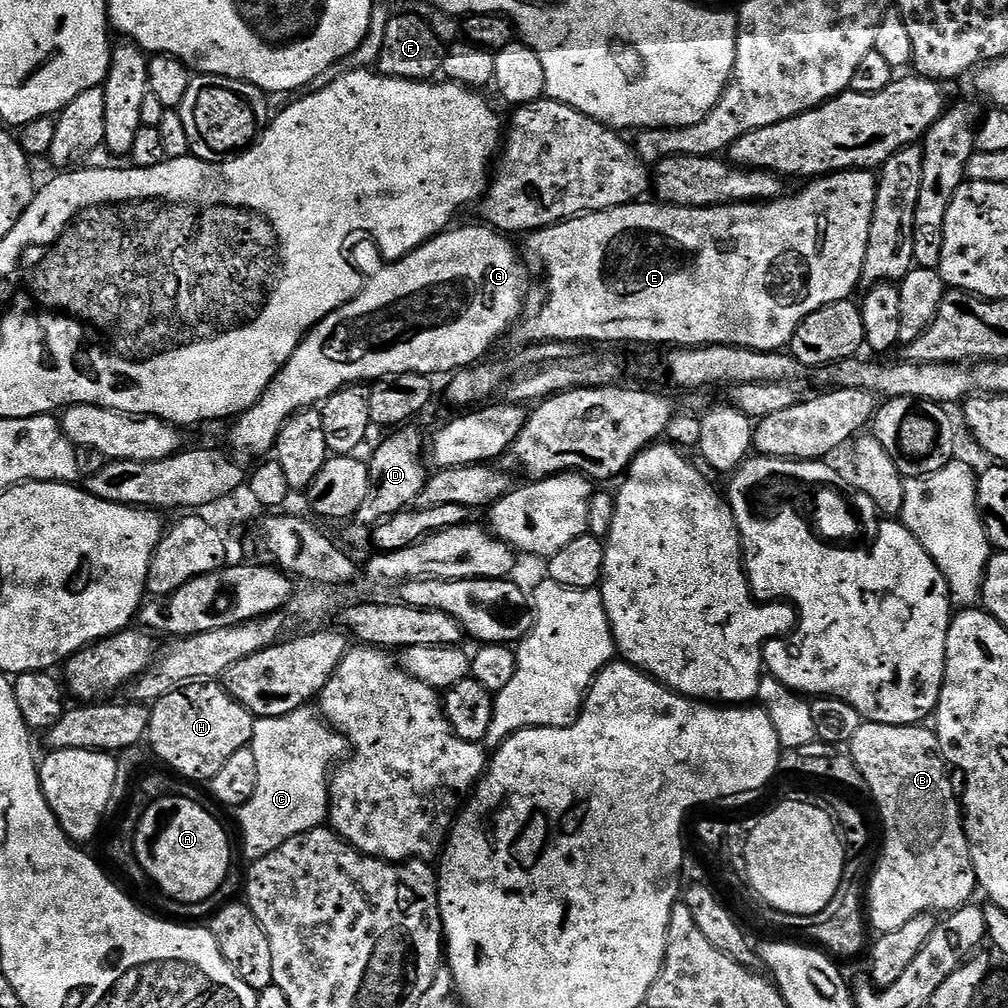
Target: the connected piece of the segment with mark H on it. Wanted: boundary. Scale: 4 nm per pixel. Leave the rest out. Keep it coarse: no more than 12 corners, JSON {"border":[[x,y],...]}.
{"border":[[220,682],[151,705],[146,737],[177,777],[211,782],[256,720]]}

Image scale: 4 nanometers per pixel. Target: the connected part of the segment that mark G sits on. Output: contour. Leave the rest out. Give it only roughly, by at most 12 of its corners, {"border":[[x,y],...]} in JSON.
{"border":[[453,227],[304,337],[237,453],[346,384],[483,361],[521,319],[507,235]]}

